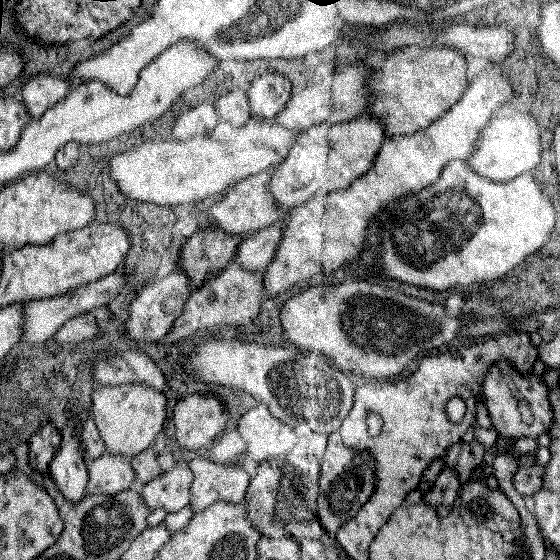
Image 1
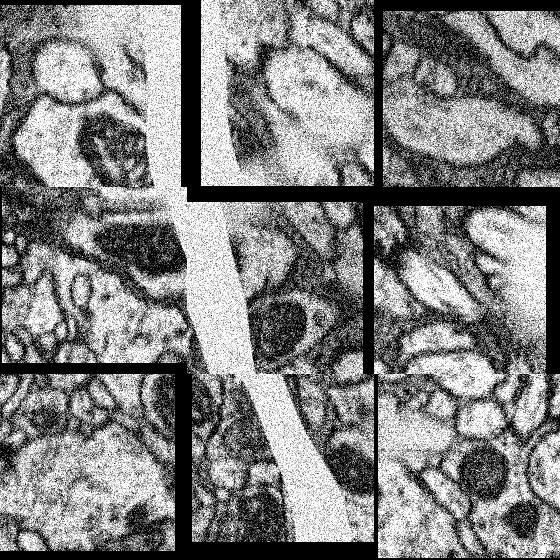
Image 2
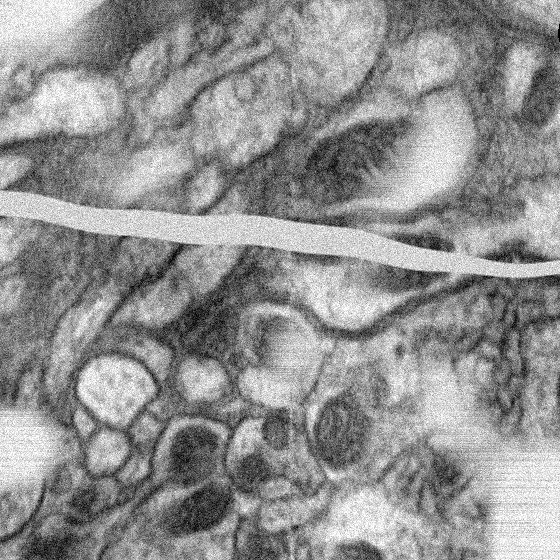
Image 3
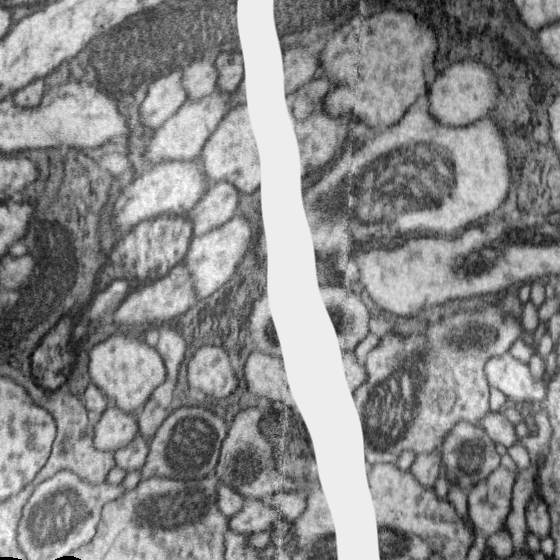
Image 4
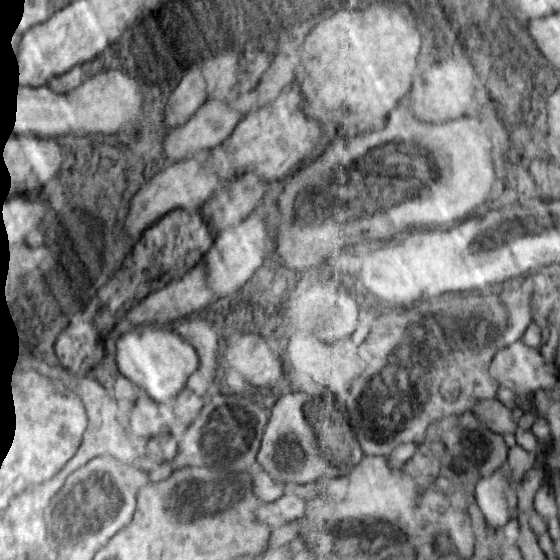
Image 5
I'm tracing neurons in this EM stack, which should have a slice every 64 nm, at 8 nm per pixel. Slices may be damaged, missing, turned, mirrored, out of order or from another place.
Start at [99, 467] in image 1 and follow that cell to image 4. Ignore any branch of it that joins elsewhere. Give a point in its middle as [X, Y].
[116, 430]

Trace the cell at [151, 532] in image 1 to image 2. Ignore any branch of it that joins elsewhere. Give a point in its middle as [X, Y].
[448, 496]

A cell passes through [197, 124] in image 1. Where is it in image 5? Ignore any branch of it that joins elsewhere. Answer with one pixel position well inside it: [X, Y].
[187, 98]

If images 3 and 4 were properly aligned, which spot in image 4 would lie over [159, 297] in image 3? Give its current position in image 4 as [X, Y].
[174, 283]

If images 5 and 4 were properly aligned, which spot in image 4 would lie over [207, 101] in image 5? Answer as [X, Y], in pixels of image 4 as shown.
[177, 114]

